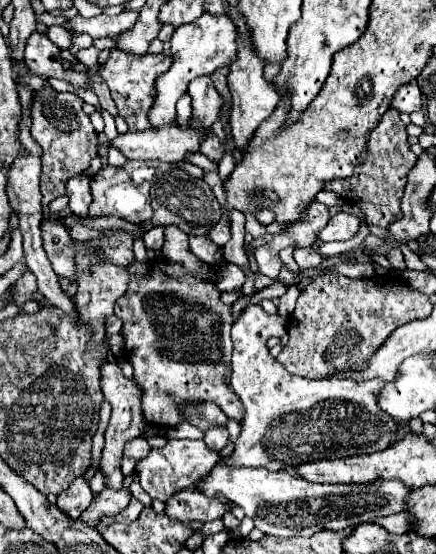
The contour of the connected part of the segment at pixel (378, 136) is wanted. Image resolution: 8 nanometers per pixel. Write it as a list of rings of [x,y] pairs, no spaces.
[[[389,108],[387,114],[383,114],[379,124],[375,126],[375,130],[369,134],[365,162],[355,166],[353,176],[327,182],[325,190],[339,194],[347,202],[349,198],[353,198],[353,204],[359,206],[359,210],[365,214],[367,224],[387,228],[387,224],[401,218],[401,198],[407,184],[407,174],[415,164],[417,164],[417,156],[411,152],[411,146],[407,142],[405,124],[401,122],[399,112]]]

